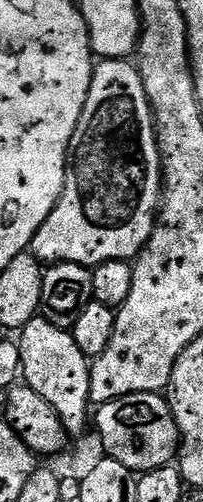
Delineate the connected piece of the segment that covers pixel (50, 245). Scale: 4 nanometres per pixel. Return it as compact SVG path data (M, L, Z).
M110 58L95 63L86 108L78 116L78 128L68 142L70 165L66 184L54 212L38 228L30 253L41 264L73 262L95 268L104 262L135 259L150 240L162 201L162 159L156 137L156 118L142 84L139 69L131 61Z

